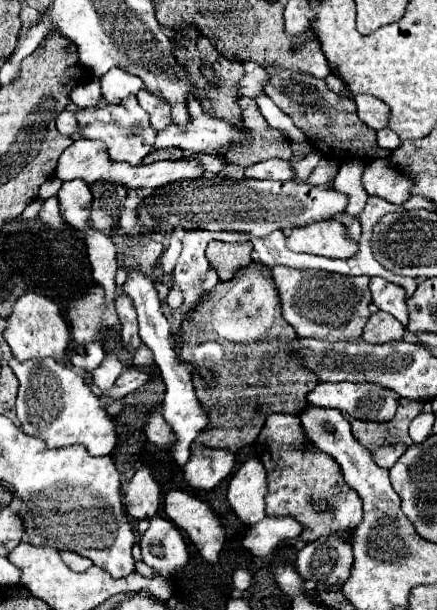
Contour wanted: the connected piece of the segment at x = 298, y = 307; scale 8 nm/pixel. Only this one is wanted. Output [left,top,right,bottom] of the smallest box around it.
[271,267,371,341]

